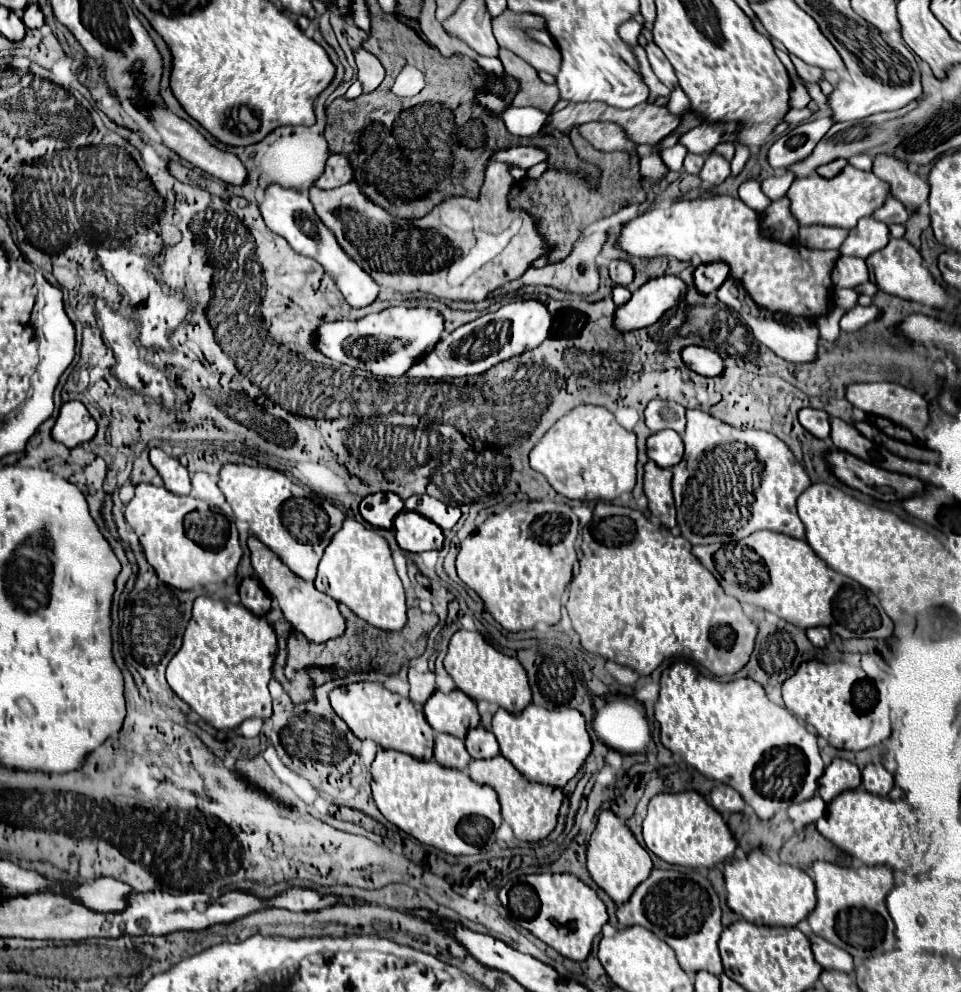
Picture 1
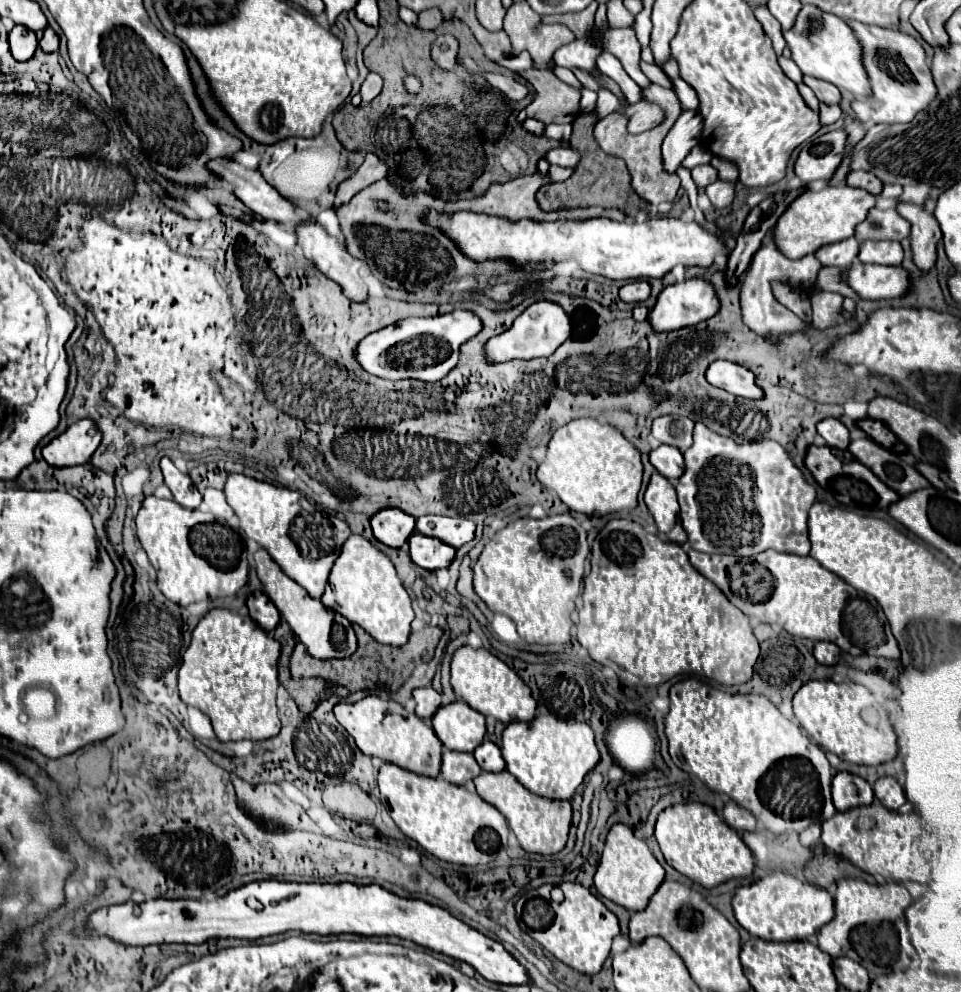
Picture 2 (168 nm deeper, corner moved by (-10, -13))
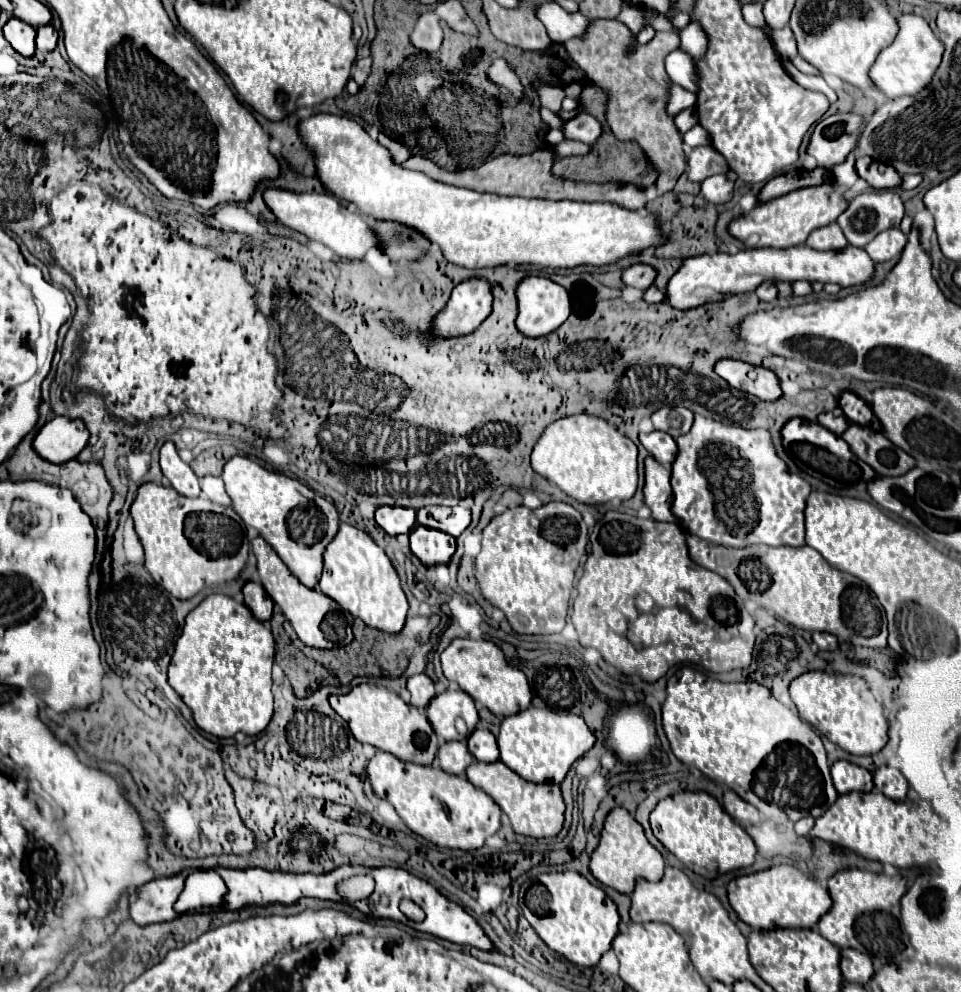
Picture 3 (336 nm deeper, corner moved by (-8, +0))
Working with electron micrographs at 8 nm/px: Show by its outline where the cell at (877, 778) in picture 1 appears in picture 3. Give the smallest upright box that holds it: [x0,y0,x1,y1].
[873,766,909,802]

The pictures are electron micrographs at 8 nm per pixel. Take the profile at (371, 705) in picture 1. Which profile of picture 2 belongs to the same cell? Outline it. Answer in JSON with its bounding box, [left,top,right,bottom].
[335,695,441,777]

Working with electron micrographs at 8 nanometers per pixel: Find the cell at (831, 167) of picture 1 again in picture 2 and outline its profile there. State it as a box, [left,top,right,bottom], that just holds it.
[845,171,883,195]

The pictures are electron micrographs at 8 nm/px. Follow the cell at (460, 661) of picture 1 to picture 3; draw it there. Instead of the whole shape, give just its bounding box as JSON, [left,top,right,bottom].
[441,638,531,716]

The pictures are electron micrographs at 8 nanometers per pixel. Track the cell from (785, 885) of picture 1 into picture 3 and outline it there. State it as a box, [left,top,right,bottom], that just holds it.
[727,866,831,930]

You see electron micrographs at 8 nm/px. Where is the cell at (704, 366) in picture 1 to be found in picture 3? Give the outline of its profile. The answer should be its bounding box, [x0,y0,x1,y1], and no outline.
[715,360,783,402]

